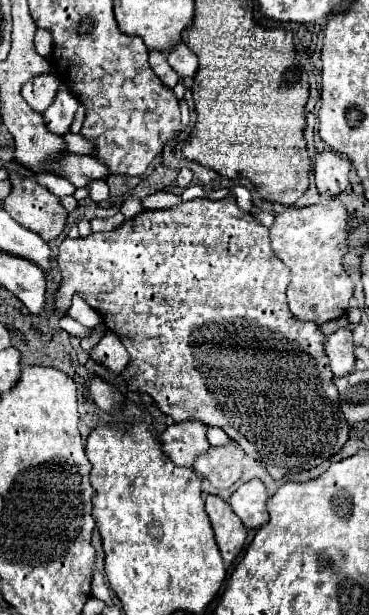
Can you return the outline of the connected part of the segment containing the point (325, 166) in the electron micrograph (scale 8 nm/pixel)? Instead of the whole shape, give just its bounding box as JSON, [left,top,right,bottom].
[314,152,350,196]

